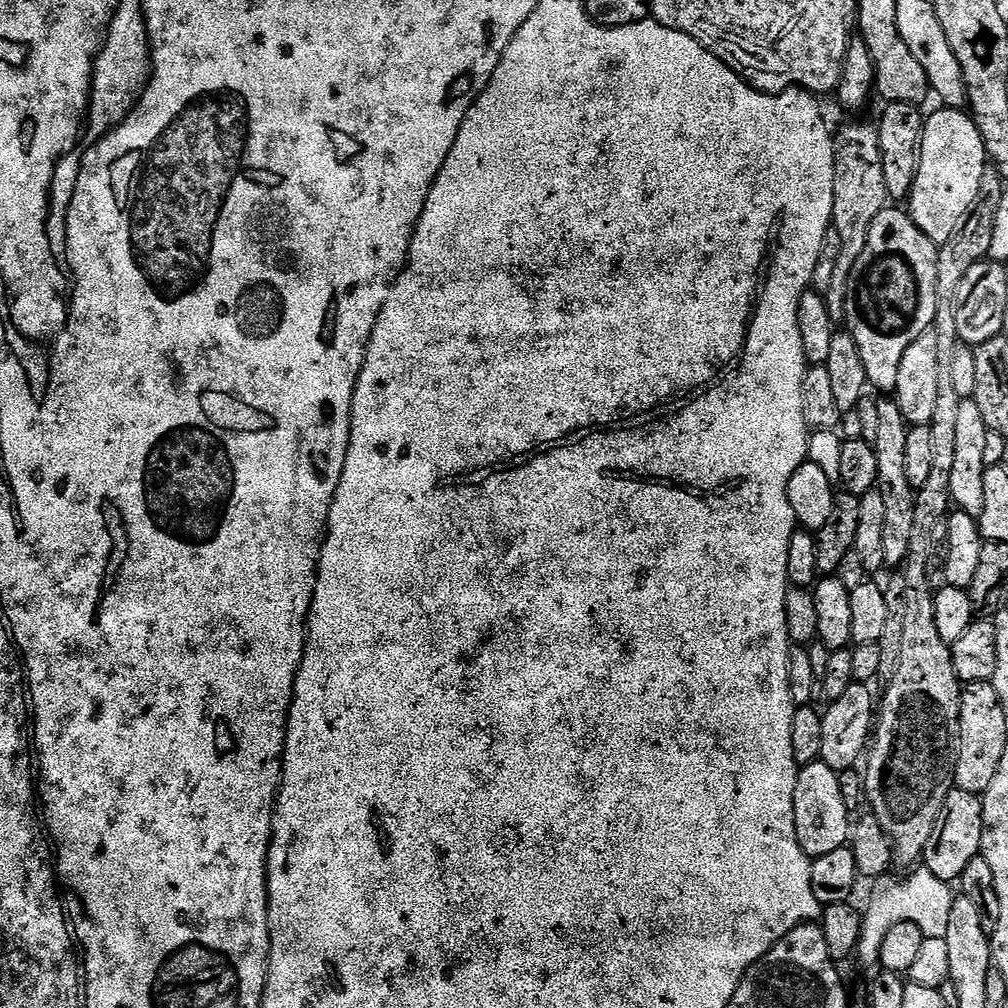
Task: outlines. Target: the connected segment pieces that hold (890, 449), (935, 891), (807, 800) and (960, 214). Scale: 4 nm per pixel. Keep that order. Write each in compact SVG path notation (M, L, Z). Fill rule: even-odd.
M884 398L879 401L878 438L874 443L878 454L876 488L882 494L882 503L886 506L886 530L882 532L882 554L884 563L889 569L891 567L899 569L907 561L914 530L916 498L910 486L910 478L906 478L906 470L909 468L906 462L906 438L909 427L895 399Z
M925 866L917 867L905 880L888 880L880 878L875 881L876 889L868 900L868 909L863 909L865 925L869 929L881 927L880 919L884 912L900 912L894 916L895 922L914 922L918 930L922 930L924 938L944 938L950 927L950 906L954 899L950 884L939 880ZM880 924L880 925L879 925Z
M822 762L803 765L796 773L794 822L796 837L805 854L809 858L815 858L822 854L830 854L830 850L845 847L850 840L848 818L850 812L842 798L837 772Z
M947 106L937 109L933 116L929 115L924 121L924 133L920 136L918 174L906 201L906 211L918 230L926 234L926 238L930 238L937 246L944 246L956 236L954 234L960 227L965 227L970 213L976 207L979 186L989 158L984 149L982 134L978 134L978 126L967 111Z

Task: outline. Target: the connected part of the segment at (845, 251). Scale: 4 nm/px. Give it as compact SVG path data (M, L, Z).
M848 124L841 132L835 133L836 165L834 166L834 210L832 211L832 228L834 236L840 239L836 257L834 279L830 290L824 294L831 320L837 324L845 321L845 294L848 289L848 275L852 272L854 262L866 246L870 226L874 218L889 203L886 190L886 178L882 174L882 154L876 133L877 125Z

